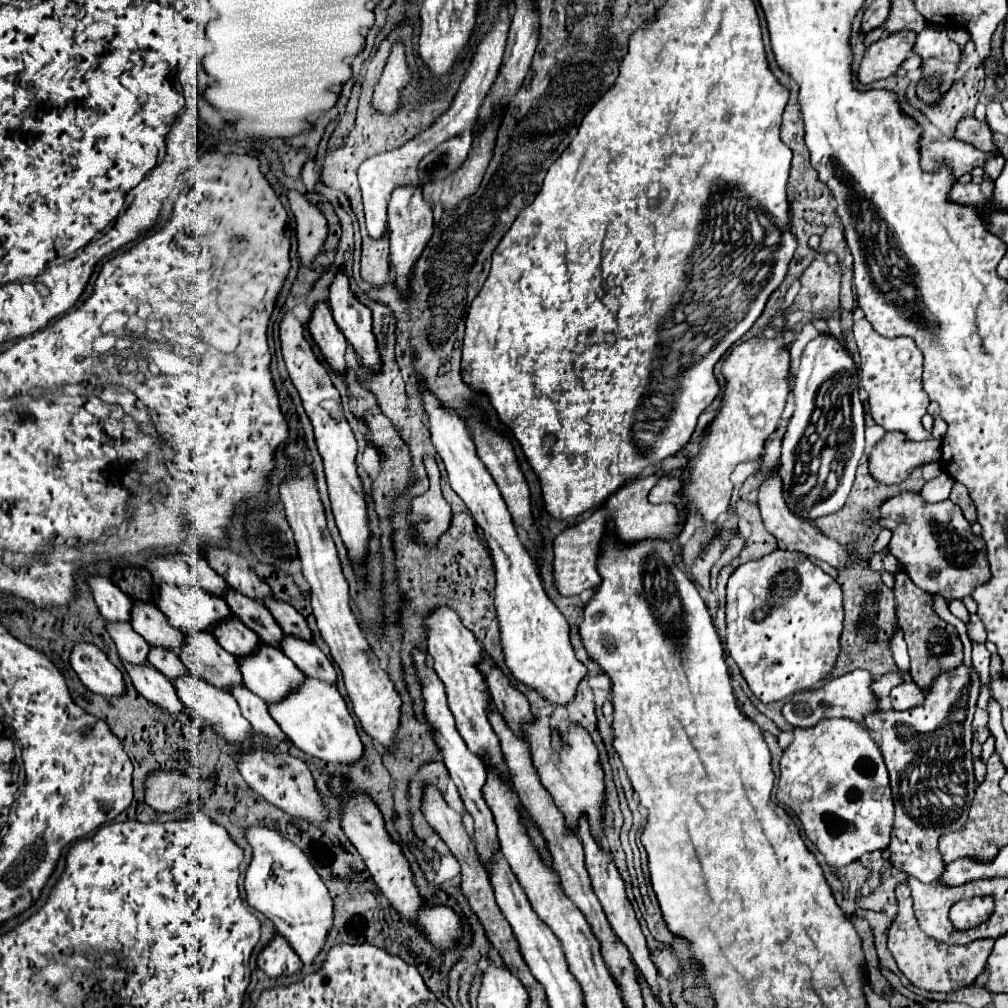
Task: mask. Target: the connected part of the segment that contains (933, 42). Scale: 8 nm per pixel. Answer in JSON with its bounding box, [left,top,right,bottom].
[915,25,961,63]

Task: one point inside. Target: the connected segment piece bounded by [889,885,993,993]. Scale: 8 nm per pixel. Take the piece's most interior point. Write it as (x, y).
(928, 964)

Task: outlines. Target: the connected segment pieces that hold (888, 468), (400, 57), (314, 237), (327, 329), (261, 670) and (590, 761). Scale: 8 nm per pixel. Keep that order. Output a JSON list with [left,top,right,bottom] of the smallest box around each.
[[869,433,941,485],[373,45,411,113],[287,191,329,267],[309,303,347,377],[237,643,305,705],[527,713,605,839]]

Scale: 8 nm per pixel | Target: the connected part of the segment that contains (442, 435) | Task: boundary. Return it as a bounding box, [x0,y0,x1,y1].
[421,387,587,707]

